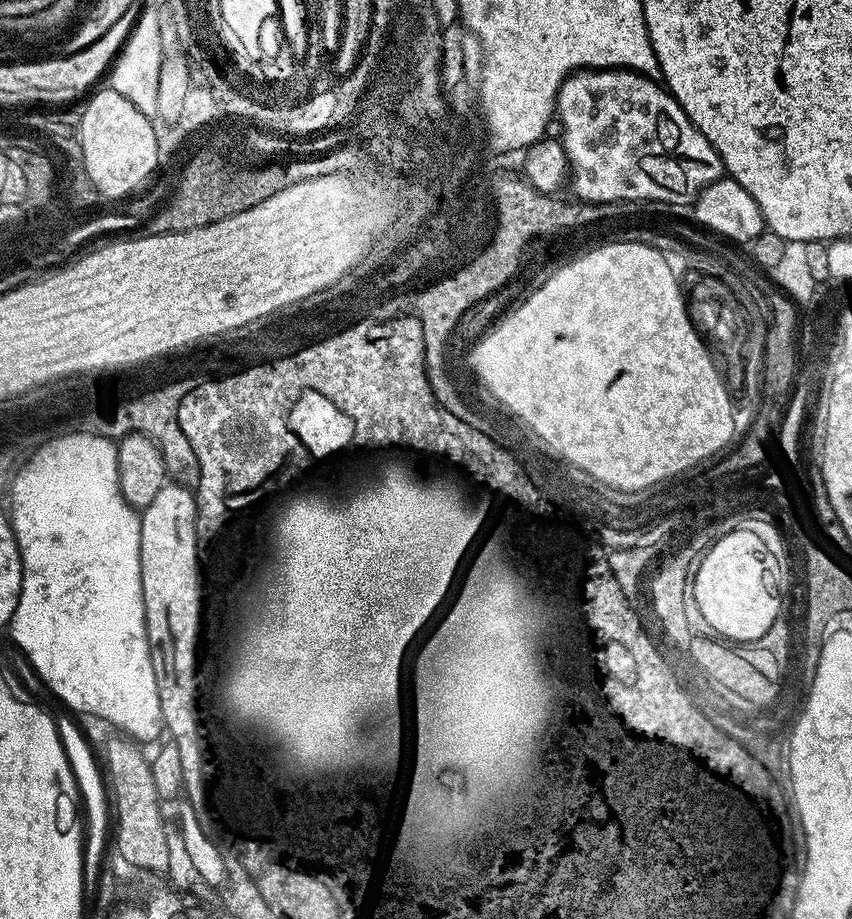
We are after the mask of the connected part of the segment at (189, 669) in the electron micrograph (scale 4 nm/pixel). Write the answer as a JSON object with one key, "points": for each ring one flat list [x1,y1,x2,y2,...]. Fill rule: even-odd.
{"points":[[168,482,140,516,140,573,144,616,154,645,156,686,198,682,198,637,202,632,202,569,196,554,196,498,191,487]]}

